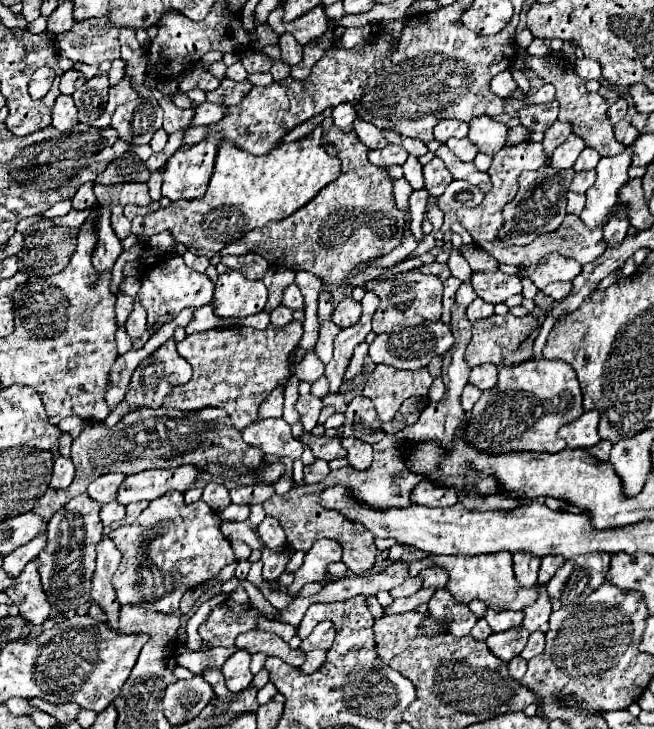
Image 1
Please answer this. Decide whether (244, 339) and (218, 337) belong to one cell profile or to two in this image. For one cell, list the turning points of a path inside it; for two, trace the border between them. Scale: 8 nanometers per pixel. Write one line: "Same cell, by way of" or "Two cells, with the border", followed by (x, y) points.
Same cell, by way of (231, 339)

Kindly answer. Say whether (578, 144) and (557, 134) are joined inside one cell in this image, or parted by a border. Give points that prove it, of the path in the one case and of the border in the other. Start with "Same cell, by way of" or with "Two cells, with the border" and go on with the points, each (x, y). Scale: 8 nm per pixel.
Two cells, with the border (549, 164), (555, 148), (563, 144), (572, 133)

